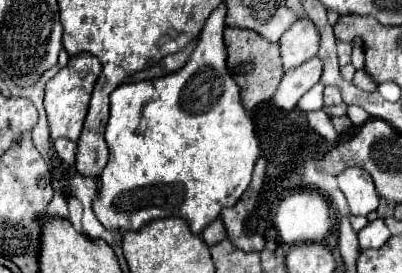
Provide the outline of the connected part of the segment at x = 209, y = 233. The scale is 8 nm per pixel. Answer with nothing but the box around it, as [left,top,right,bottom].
[202,218,226,246]

